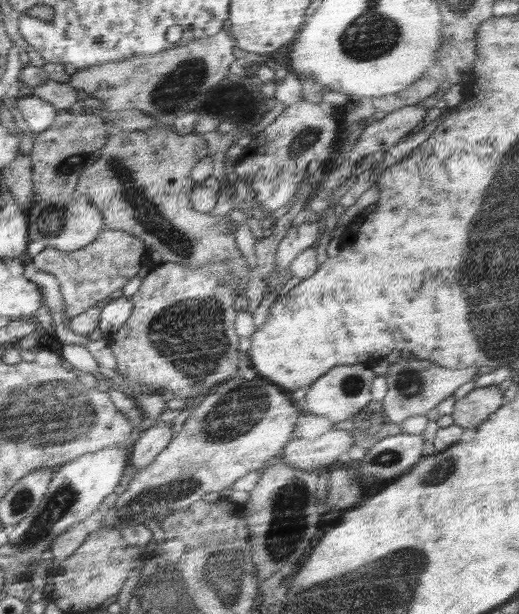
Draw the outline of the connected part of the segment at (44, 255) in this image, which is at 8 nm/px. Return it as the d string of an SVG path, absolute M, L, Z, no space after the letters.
M106 229L100 231L100 235L90 243L78 250L61 251L52 245L46 247L42 252L33 256L31 262L41 271L53 274L60 286L62 299L64 300L64 308L68 319L83 314L86 310L96 307L100 300L110 297L115 290L121 290L128 280L138 274L142 266L142 260L148 257L150 248L144 244L142 239L130 234L126 231Z

